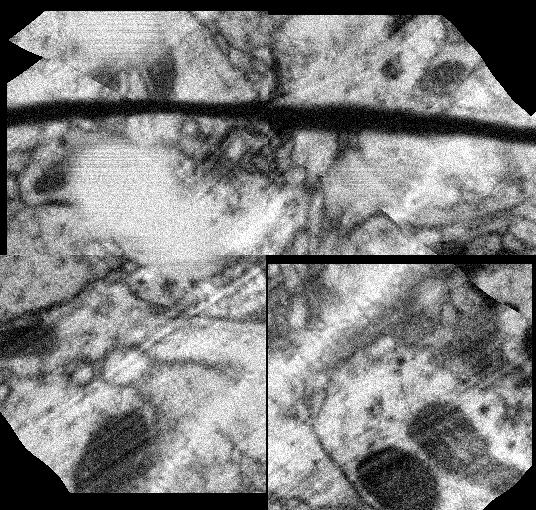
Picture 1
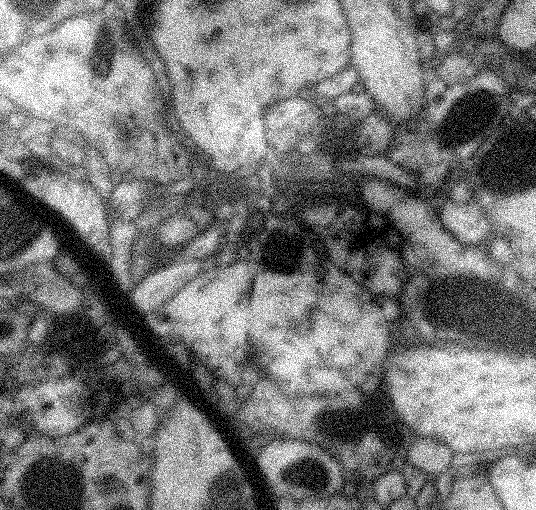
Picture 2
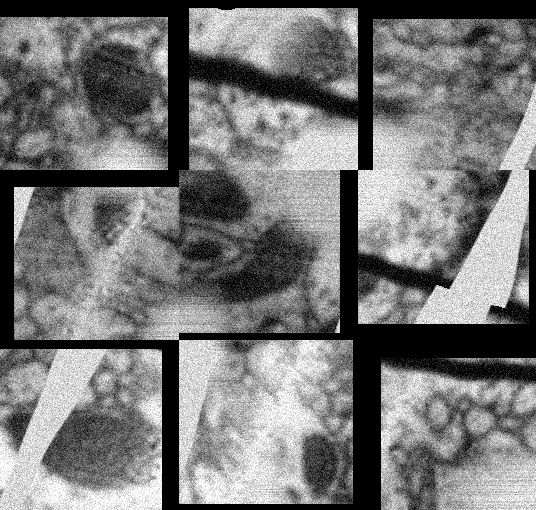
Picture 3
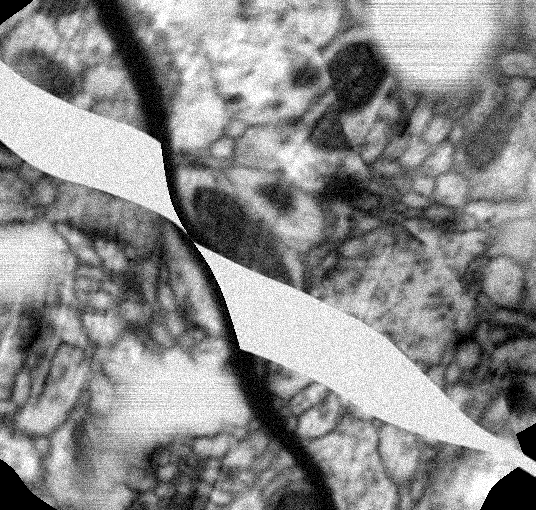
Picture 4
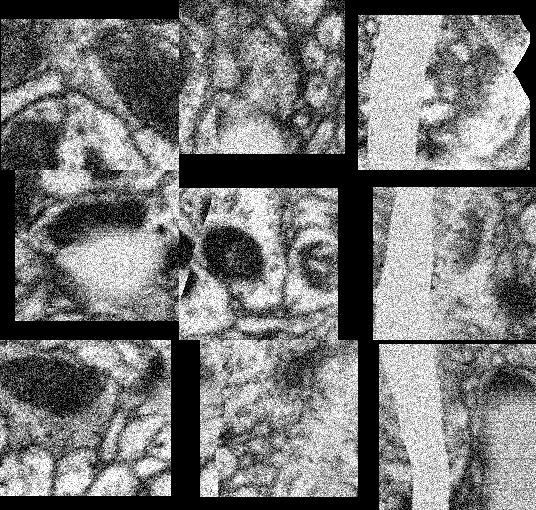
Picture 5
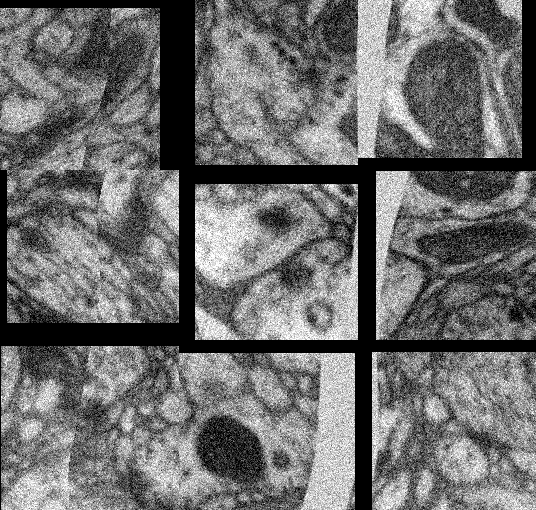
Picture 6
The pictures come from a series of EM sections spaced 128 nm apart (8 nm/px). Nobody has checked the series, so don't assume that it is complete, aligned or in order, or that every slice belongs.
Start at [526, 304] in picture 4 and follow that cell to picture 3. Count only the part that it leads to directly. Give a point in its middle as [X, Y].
[152, 254]

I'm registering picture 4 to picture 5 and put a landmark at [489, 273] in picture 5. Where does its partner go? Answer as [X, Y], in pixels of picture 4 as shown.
[192, 440]

